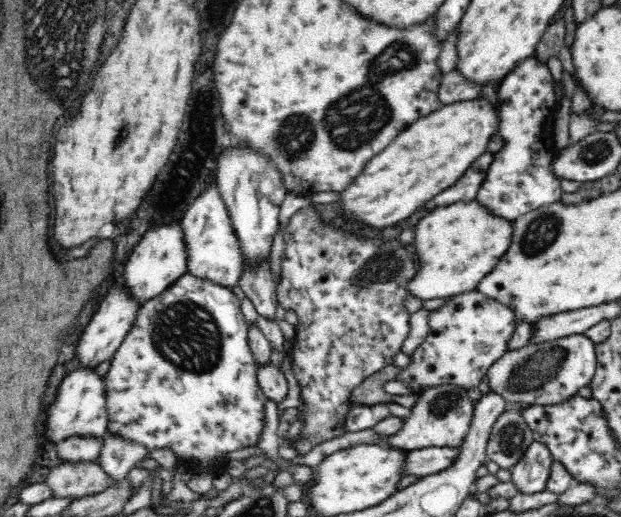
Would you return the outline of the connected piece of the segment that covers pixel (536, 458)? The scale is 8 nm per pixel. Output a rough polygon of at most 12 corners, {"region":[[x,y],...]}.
{"region":[[535,442],[511,469],[517,494],[546,489],[553,459]]}

